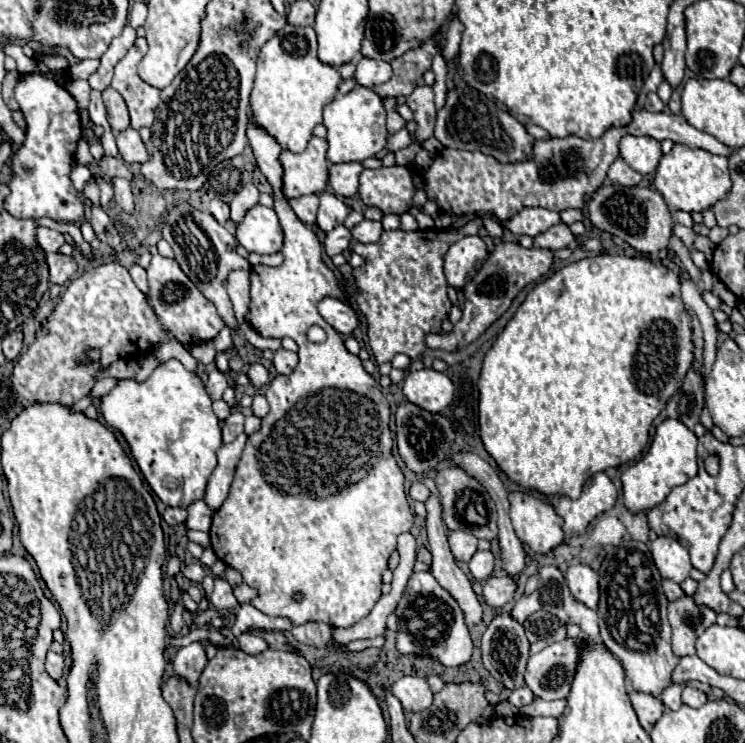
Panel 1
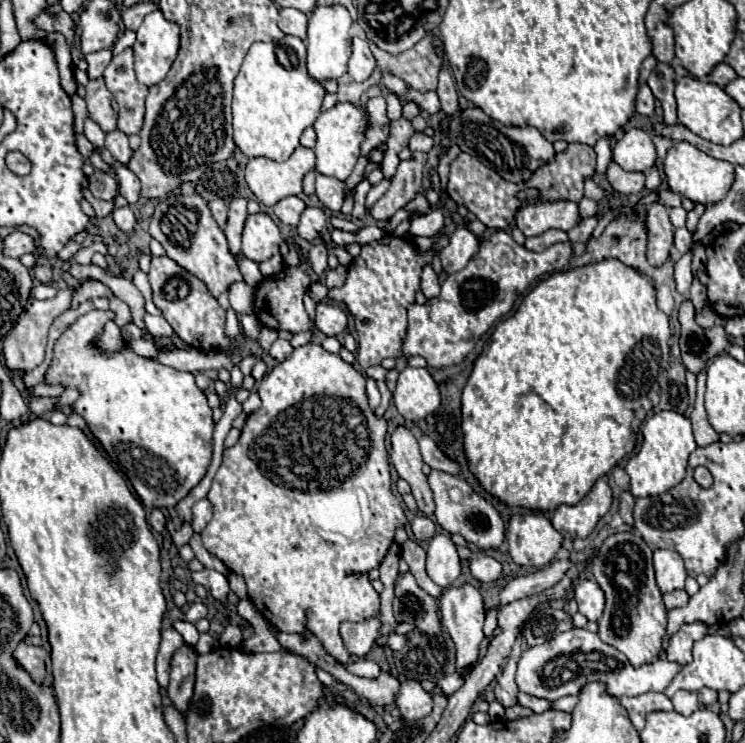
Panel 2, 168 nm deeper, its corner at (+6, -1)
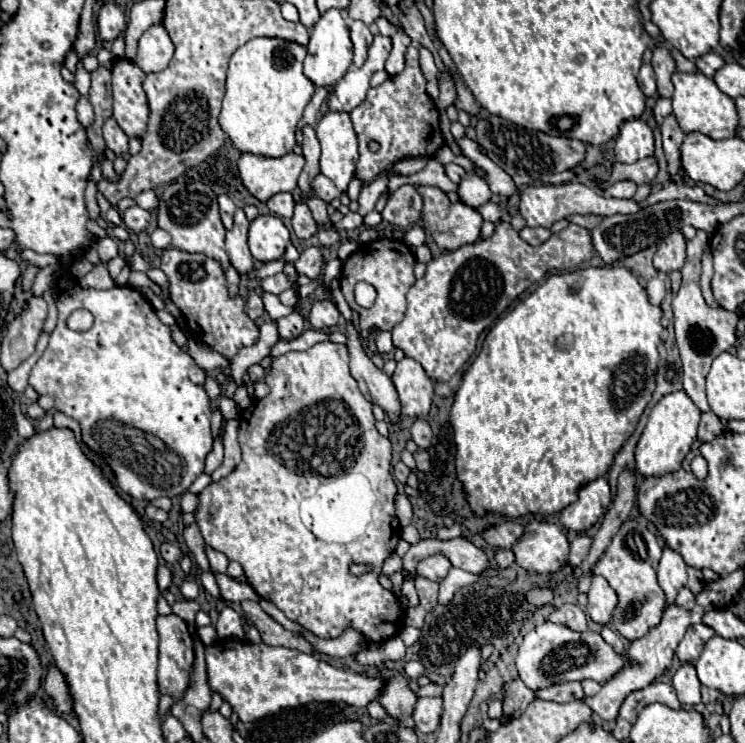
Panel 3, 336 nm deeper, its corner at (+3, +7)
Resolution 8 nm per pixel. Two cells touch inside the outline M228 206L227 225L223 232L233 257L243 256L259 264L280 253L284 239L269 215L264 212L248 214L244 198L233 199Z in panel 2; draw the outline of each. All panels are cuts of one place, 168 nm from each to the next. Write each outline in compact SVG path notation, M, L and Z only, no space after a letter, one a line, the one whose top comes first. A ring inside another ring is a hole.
M244 198L233 199L228 206L227 225L223 232L226 236L228 248L230 248L230 254L238 259L241 256L241 236L249 215L246 209L247 200Z
M248 215L241 236L241 256L259 264L279 254L283 243L280 229L269 215Z

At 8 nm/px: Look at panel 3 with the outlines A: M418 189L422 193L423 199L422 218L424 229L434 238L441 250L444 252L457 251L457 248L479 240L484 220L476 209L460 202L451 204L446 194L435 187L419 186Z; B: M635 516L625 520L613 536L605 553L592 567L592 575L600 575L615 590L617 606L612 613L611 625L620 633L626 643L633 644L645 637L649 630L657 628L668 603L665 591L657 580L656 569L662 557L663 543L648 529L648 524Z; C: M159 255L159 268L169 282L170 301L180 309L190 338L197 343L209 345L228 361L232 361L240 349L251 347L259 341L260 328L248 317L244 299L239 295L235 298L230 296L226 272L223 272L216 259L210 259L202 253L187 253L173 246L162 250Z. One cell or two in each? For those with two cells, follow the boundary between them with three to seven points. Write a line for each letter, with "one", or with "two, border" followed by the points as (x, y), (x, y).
A: one
B: one
C: one

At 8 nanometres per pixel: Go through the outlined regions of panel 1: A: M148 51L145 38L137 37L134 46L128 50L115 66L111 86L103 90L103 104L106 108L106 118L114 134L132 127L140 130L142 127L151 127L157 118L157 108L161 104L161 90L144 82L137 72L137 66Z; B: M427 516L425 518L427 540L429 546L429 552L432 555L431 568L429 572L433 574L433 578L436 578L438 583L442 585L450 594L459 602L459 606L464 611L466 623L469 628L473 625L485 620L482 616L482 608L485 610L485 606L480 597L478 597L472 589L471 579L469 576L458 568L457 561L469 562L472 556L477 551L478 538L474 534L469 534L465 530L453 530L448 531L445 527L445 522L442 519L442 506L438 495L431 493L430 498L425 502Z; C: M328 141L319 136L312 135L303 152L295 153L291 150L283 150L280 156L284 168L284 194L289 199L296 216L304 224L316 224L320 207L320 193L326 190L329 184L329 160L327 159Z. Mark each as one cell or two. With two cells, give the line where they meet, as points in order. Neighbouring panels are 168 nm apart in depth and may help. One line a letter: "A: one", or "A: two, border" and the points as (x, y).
A: two, border (110, 87), (113, 87), (121, 95), (128, 110), (131, 126)
B: two, border (448, 531), (446, 533), (447, 543), (456, 561)
C: two, border (319, 194), (308, 193), (289, 199)

